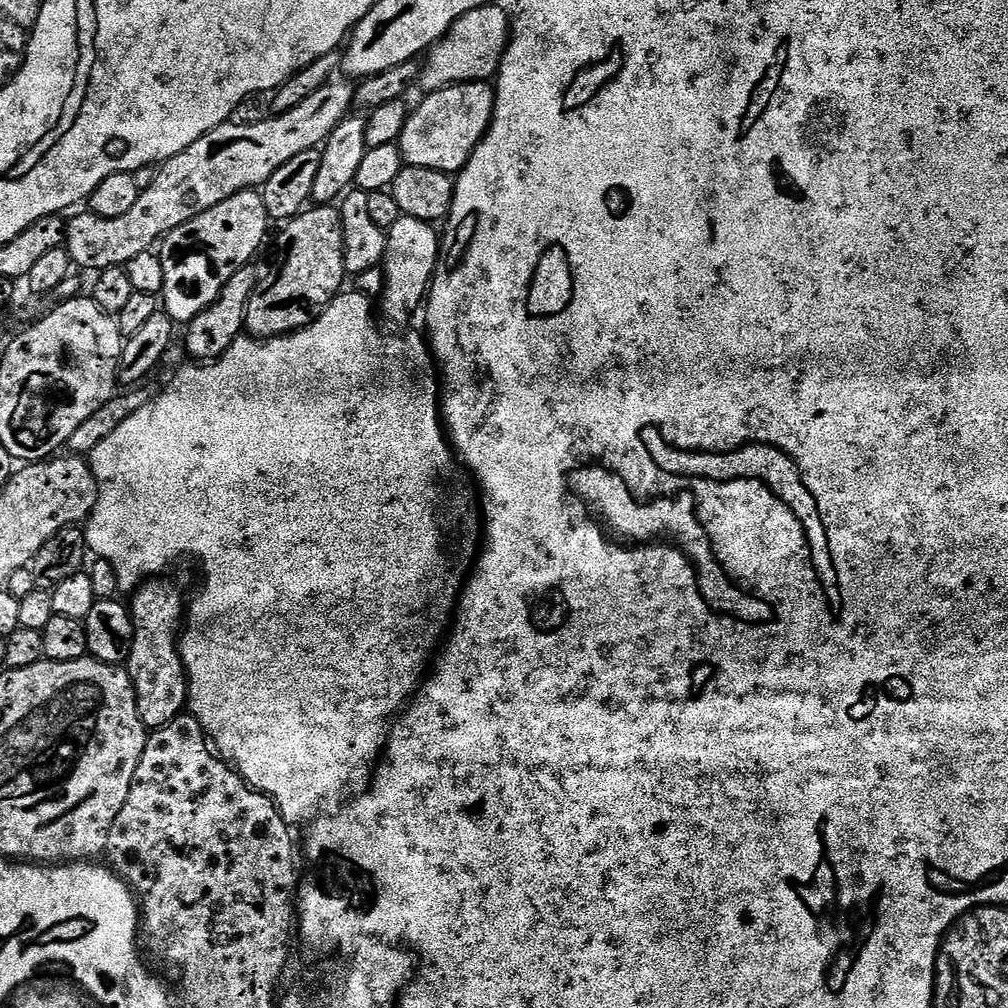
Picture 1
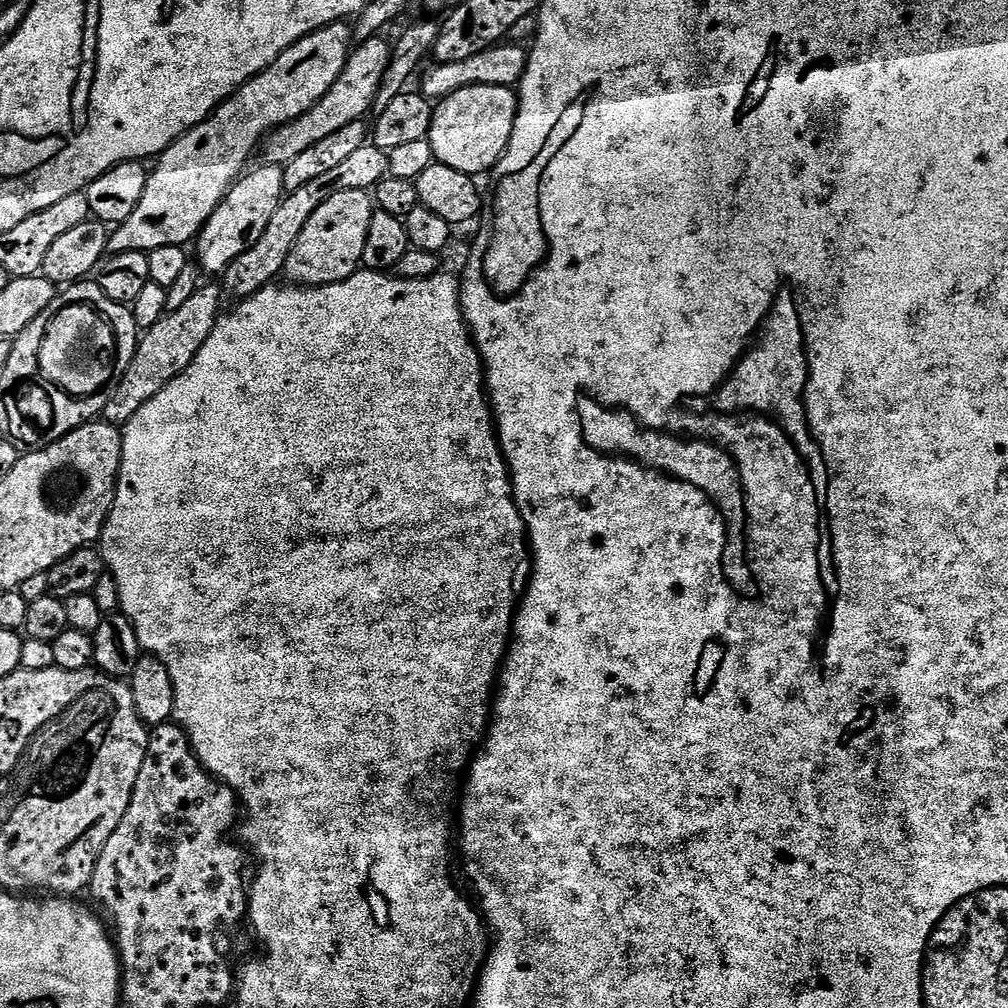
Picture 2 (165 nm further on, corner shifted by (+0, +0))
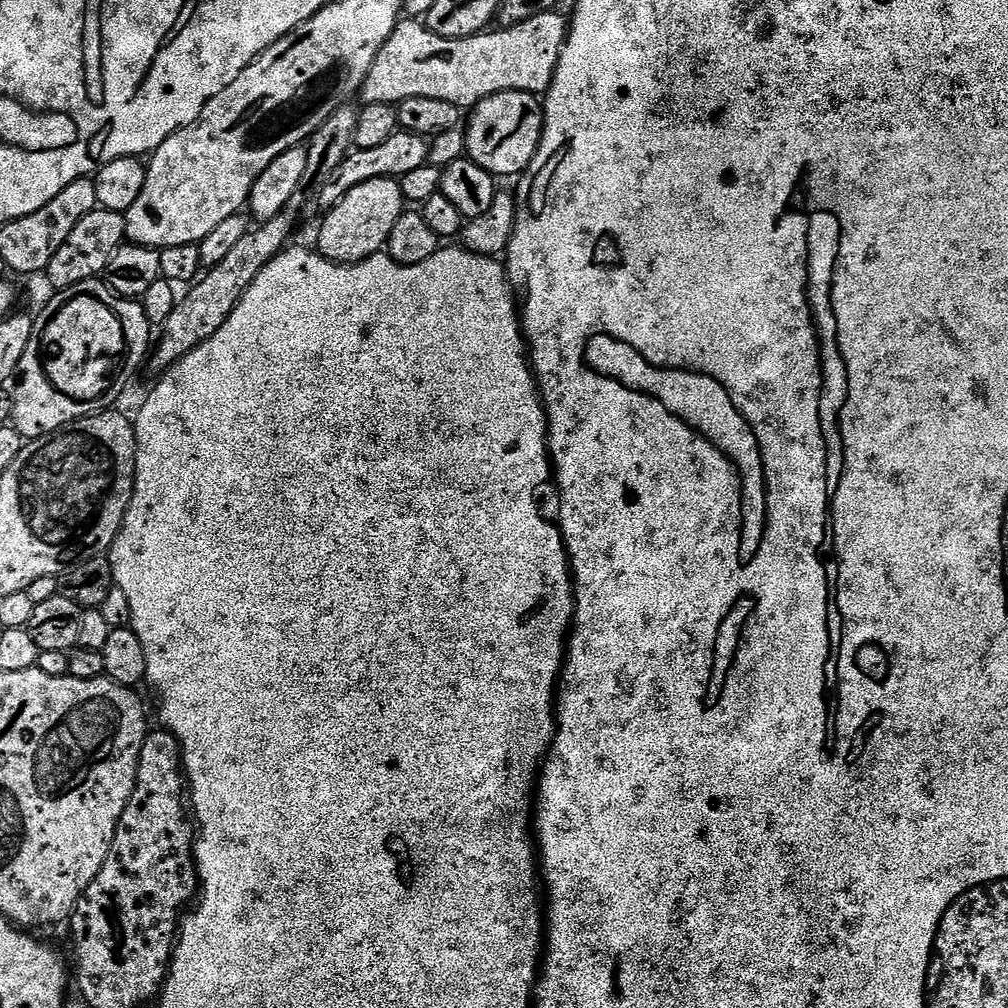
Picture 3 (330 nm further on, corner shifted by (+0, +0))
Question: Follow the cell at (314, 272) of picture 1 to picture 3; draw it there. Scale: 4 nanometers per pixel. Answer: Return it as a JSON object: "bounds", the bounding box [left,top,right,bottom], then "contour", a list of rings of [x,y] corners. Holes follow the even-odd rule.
{"bounds":[315,176,406,264],"contour":[[[387,176],[362,182],[323,213],[324,221],[320,224],[320,233],[316,236],[315,247],[320,255],[335,264],[356,264],[371,256],[385,251],[390,230],[394,222],[406,210],[406,201],[400,189],[399,179]]]}

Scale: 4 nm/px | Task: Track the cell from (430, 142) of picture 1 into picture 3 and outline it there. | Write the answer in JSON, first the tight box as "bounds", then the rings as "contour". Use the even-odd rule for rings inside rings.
{"bounds":[464,92,544,177],"contour":[[[499,92],[471,109],[466,120],[464,146],[467,159],[492,176],[519,177],[530,166],[544,129],[544,106],[539,95],[531,92]]]}

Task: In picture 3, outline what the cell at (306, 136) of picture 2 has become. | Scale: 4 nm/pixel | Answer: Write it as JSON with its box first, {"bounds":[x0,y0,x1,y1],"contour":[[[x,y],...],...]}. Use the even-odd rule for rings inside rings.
{"bounds":[358,10,570,110],"contour":[[[556,10],[543,12],[512,28],[501,27],[500,32],[485,30],[465,40],[438,38],[438,34],[431,32],[419,19],[401,19],[394,34],[390,34],[382,50],[378,50],[378,58],[374,58],[374,66],[370,66],[370,74],[358,93],[359,99],[362,98],[364,104],[386,102],[399,105],[406,98],[442,98],[442,102],[454,102],[454,106],[462,110],[471,110],[478,102],[499,92],[543,94],[552,85],[558,58],[562,54],[564,41],[568,39],[570,24],[560,14]]]}

